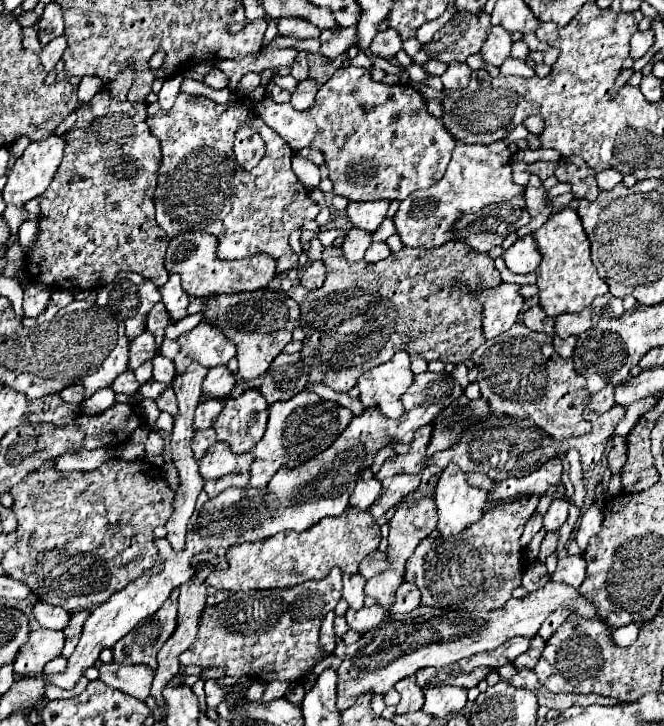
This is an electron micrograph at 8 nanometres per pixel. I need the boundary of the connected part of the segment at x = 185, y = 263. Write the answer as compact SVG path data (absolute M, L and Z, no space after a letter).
M181 233L169 241L165 267L169 273L179 273L185 293L191 297L211 297L223 293L259 291L275 277L275 261L269 255L255 255L239 261L219 261L215 257L217 241L209 233Z

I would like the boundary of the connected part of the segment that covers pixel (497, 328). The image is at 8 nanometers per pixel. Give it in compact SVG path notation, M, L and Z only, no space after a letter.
M501 283L495 289L483 289L479 299L483 299L483 331L485 339L495 339L497 335L511 329L523 309L523 297L517 293L517 285Z

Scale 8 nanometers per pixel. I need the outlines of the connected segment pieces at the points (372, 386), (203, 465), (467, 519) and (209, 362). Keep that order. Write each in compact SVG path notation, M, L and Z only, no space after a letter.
M397 351L387 363L373 367L359 377L359 391L363 407L377 407L389 419L401 419L401 395L413 383L411 359L407 351Z
M215 441L209 447L207 455L199 461L199 473L203 475L203 479L219 479L229 473L249 471L251 463L253 463L253 455L233 453L229 443Z
M449 465L437 481L435 503L439 509L439 535L451 537L483 517L487 491L467 483L465 473L457 465Z
M207 321L199 323L189 333L183 333L177 341L181 345L179 355L173 359L177 373L183 373L193 361L199 361L205 367L217 367L235 357L235 343Z

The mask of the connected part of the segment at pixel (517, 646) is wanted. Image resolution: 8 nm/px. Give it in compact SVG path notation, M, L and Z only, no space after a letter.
M517 637L517 639L509 639L505 645L493 649L493 651L487 651L487 653L477 653L469 659L463 659L463 661L457 661L455 665L447 667L447 671L453 671L453 673L463 673L463 671L469 671L469 669L475 669L479 665L483 667L493 667L493 669L499 669L511 661L515 661L519 655L523 655L529 645L531 645L533 639L525 639L525 637Z

